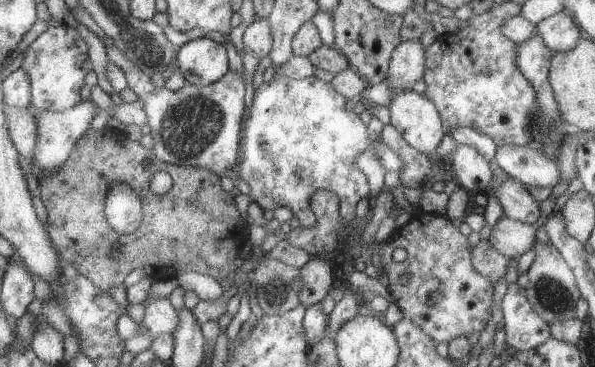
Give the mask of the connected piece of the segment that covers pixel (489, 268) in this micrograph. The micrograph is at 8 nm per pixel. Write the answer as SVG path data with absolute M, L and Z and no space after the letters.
M481 239L477 246L471 247L471 262L475 270L482 274L493 284L495 284L505 276L511 259L503 256L492 244L490 240Z

